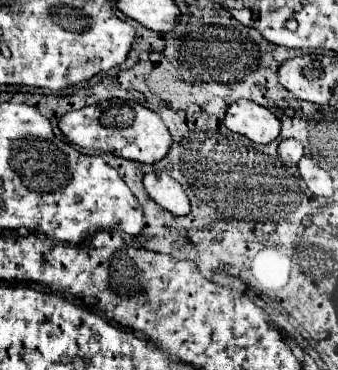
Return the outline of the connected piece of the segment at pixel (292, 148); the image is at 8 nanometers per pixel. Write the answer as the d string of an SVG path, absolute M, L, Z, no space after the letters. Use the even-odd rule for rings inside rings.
M283 140L281 144L279 144L279 158L283 160L283 162L291 162L291 164L297 164L299 162L299 158L303 156L303 146L301 146L301 142L299 140Z

